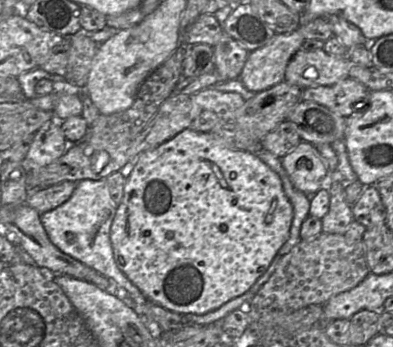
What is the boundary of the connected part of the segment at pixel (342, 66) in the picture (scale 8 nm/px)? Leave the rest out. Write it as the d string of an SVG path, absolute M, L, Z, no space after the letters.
M323 49L299 50L289 61L285 81L301 89L331 86L348 78L351 61L327 54Z

